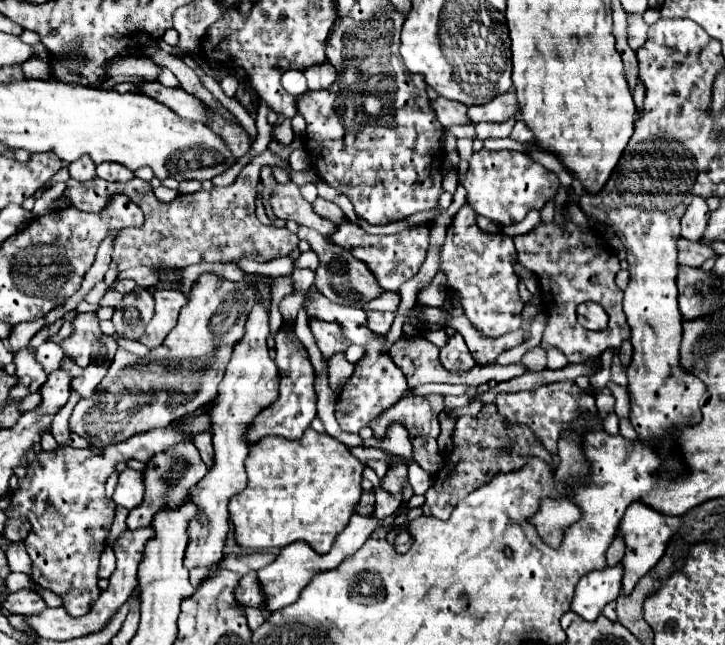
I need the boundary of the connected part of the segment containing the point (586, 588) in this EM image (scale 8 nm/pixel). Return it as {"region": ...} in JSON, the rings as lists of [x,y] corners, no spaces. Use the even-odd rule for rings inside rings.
{"region":[[[622,565],[606,567],[582,577],[576,585],[570,611],[586,621],[596,621],[604,605],[614,601],[622,589]]]}

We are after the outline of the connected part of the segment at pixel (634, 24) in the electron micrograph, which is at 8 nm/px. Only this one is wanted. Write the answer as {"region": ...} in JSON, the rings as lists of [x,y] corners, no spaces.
{"region":[[[628,15],[628,43],[630,47],[640,47],[646,41],[648,25],[644,23],[642,15]]]}

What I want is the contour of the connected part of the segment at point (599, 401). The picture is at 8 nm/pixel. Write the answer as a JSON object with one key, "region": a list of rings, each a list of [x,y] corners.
{"region":[[[606,387],[596,393],[596,407],[598,407],[600,419],[604,419],[610,411],[614,411],[614,397],[610,395],[610,391]]]}

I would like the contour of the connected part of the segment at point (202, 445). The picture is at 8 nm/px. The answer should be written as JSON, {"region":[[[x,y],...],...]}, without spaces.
{"region":[[[202,431],[202,433],[198,433],[198,437],[196,437],[196,441],[194,441],[194,445],[198,447],[198,451],[200,451],[200,455],[202,455],[202,461],[206,463],[206,465],[210,465],[210,461],[214,459],[214,449],[212,449],[212,433],[208,431]]]}

